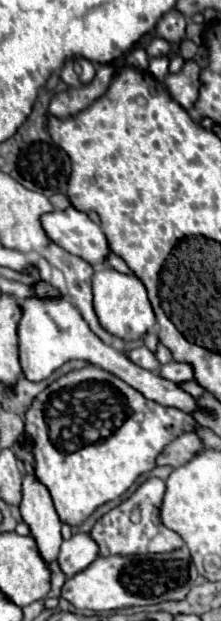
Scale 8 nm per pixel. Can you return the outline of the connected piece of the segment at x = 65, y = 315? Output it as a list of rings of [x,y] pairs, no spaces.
[[[28,298],[22,302],[22,320],[18,324],[18,342],[20,342],[20,364],[24,378],[30,382],[42,382],[46,380],[54,370],[58,370],[68,360],[88,360],[94,366],[100,366],[108,370],[110,374],[116,374],[120,380],[128,382],[132,388],[142,392],[148,400],[154,400],[162,406],[172,406],[184,412],[190,412],[196,408],[194,398],[180,390],[174,382],[164,380],[158,372],[144,370],[136,366],[128,356],[108,344],[104,344],[92,330],[88,330],[88,324],[84,318],[80,318],[80,312],[68,298],[56,298],[56,300],[38,300]]]

